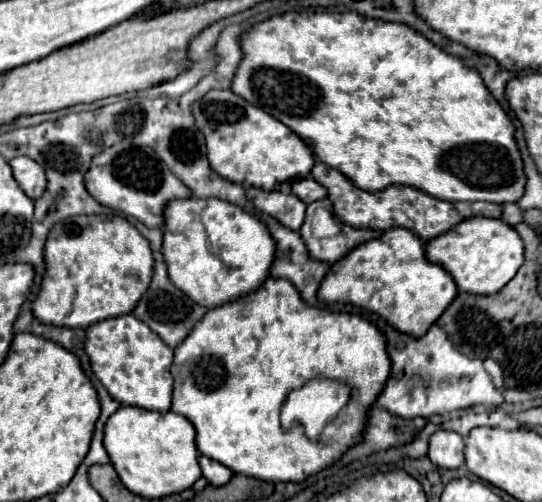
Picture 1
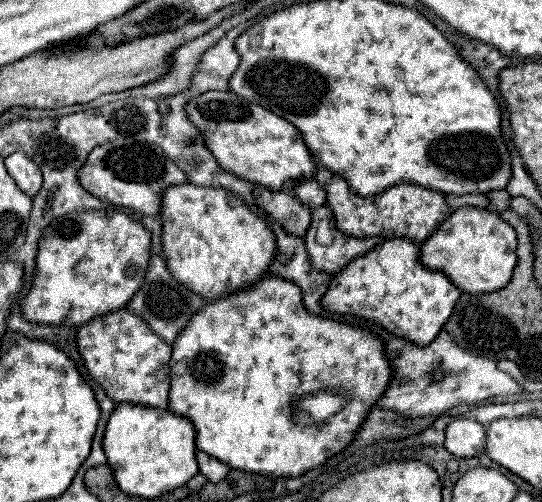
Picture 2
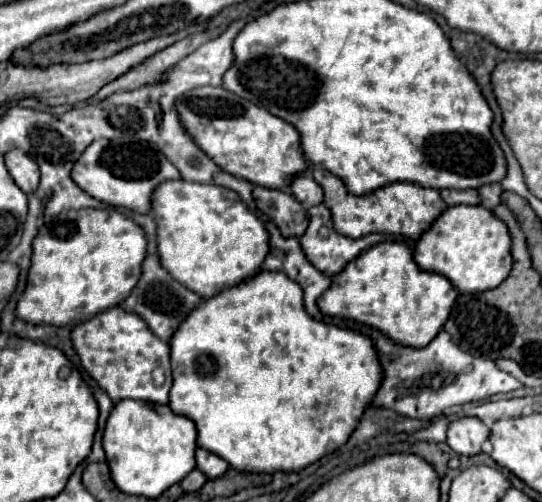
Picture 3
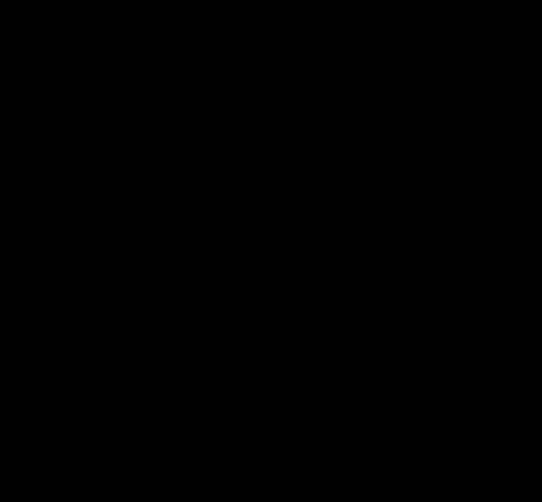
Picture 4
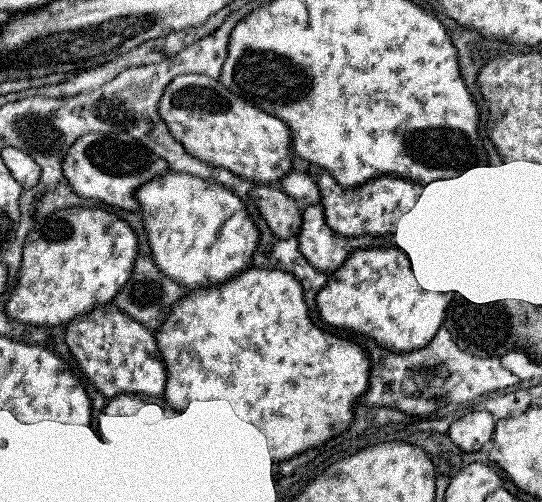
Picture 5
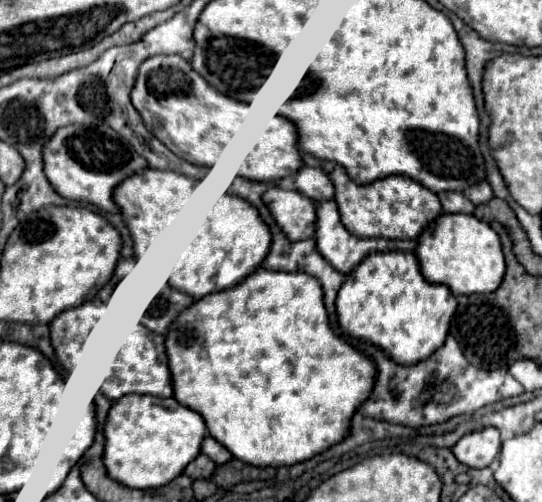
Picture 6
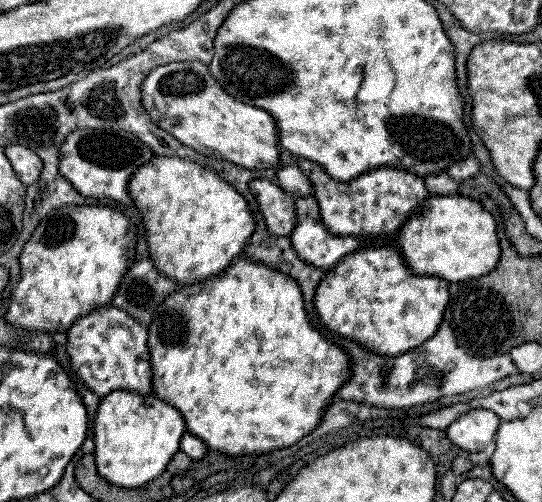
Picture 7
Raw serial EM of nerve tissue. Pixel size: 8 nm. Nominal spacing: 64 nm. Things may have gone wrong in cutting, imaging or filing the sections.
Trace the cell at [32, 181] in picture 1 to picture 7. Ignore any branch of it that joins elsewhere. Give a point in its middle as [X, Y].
[28, 166]

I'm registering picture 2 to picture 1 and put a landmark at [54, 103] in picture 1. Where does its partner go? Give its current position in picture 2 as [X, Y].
[48, 103]

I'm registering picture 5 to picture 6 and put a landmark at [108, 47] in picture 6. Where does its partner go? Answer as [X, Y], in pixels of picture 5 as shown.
[124, 62]

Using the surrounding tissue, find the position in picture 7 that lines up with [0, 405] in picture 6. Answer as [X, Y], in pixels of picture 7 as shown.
[19, 413]

